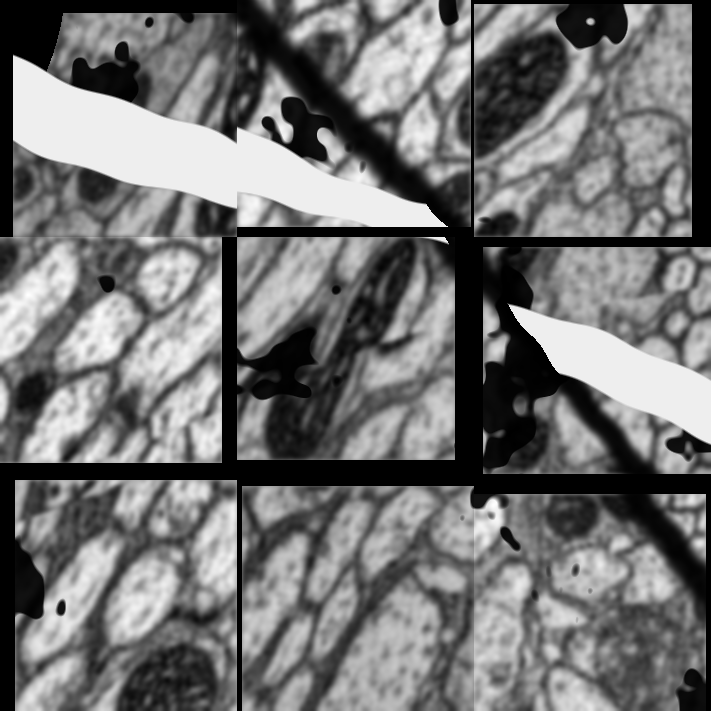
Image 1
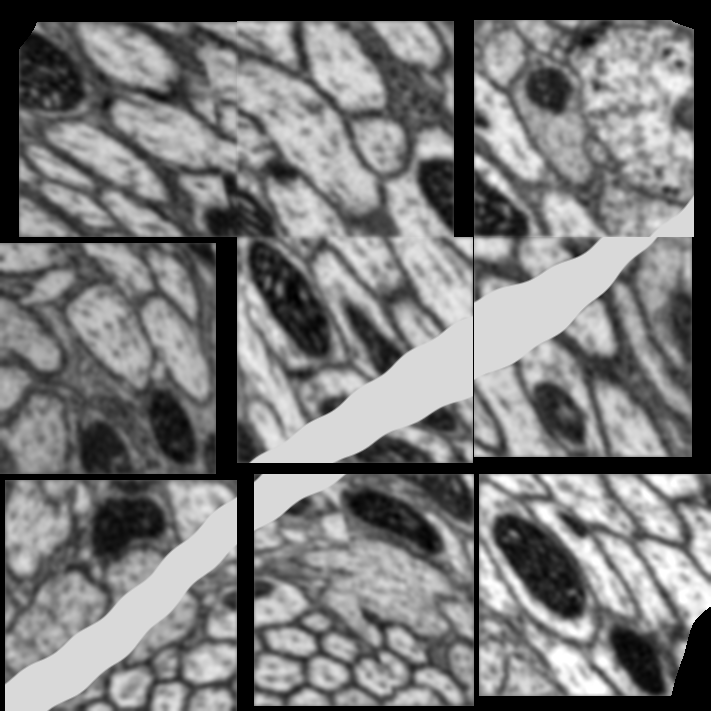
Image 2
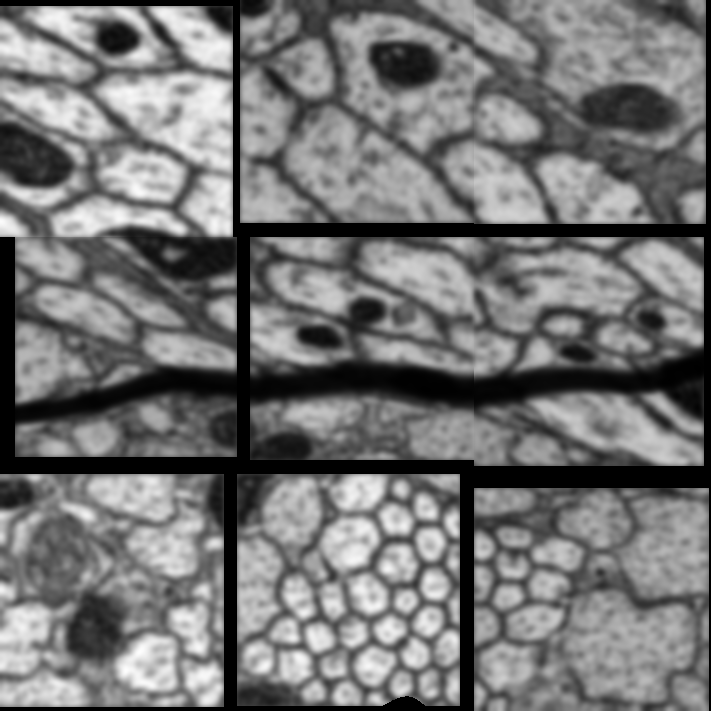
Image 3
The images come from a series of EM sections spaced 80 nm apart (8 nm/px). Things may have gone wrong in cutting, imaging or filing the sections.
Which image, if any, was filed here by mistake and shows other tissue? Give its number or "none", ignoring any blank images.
none

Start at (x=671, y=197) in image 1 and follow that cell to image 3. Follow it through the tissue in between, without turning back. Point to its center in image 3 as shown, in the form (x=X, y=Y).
(x=556, y=552)

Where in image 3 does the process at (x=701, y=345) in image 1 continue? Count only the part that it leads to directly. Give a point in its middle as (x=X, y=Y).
(x=394, y=520)

